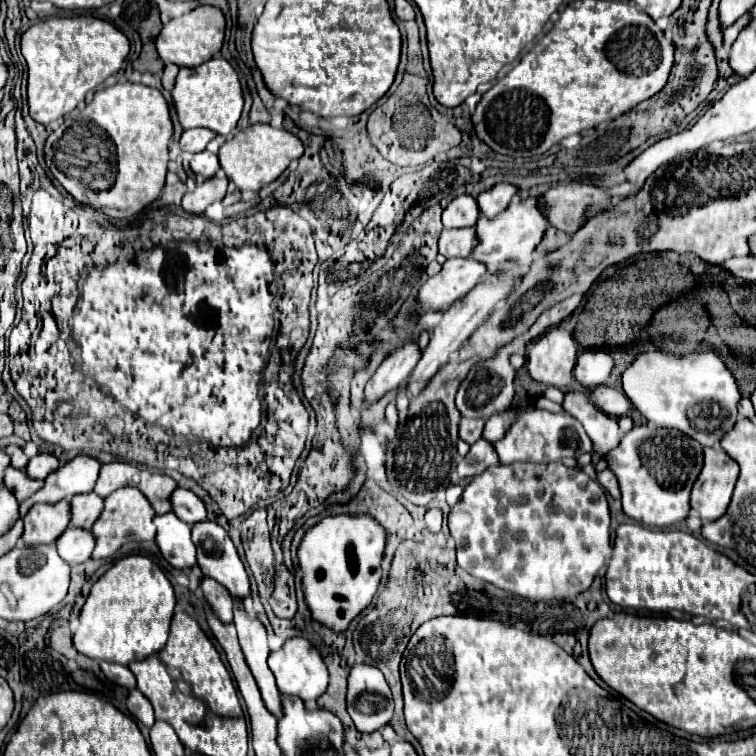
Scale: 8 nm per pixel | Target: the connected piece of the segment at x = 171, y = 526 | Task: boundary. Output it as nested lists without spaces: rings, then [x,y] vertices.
[[[171,512],[157,516],[153,522],[157,526],[157,546],[163,558],[179,570],[193,568],[197,564],[197,558],[195,544],[191,540],[191,526],[175,518]]]

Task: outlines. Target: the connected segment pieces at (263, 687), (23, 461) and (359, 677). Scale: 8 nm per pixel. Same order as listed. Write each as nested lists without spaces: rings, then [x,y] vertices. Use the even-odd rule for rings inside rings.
[[[235,604],[235,620],[233,620],[241,650],[247,658],[247,666],[251,668],[257,686],[261,690],[265,706],[271,710],[273,716],[281,718],[281,696],[275,686],[275,678],[267,666],[269,646],[267,646],[267,634],[263,624],[257,618],[249,618],[243,604]]]
[[[7,446],[5,452],[11,456],[11,466],[15,466],[15,468],[19,468],[19,470],[27,468],[29,458],[23,454],[23,450],[21,450],[19,446]]]
[[[355,664],[349,672],[347,712],[355,728],[363,734],[377,732],[393,716],[391,690],[379,668]]]

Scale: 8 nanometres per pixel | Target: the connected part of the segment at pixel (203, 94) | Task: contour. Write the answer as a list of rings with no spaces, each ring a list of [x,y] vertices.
[[[213,56],[209,62],[197,68],[181,68],[171,94],[179,122],[185,130],[203,126],[225,136],[237,126],[237,120],[243,110],[243,90],[239,76],[223,56]]]

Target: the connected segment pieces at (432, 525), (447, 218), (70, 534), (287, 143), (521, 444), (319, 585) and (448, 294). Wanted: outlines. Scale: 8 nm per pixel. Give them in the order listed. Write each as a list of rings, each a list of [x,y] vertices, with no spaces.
[[[438,508],[429,509],[424,516],[426,528],[432,533],[441,531],[443,522],[442,511]]]
[[[469,194],[457,196],[443,210],[443,226],[445,228],[475,226],[477,218],[479,218],[479,206],[477,206],[477,200],[473,196],[469,196]]]
[[[69,526],[61,534],[61,542],[57,540],[59,556],[71,566],[77,566],[89,560],[93,554],[93,548],[95,548],[95,534],[91,534],[91,530],[79,530],[75,526]]]
[[[251,124],[245,130],[241,130],[237,136],[227,140],[219,150],[221,168],[241,192],[261,190],[269,182],[279,178],[291,160],[301,158],[301,156],[303,156],[301,140],[293,132],[273,128],[271,124]]]
[[[531,408],[523,414],[519,414],[513,424],[507,428],[507,434],[493,444],[495,452],[499,456],[501,464],[511,464],[511,462],[557,462],[561,458],[579,458],[585,452],[591,452],[591,440],[585,434],[583,426],[571,418],[569,414],[553,414],[549,410],[541,408]]]
[[[371,516],[323,518],[305,534],[299,546],[299,564],[303,570],[305,602],[311,608],[313,620],[333,630],[345,630],[365,610],[381,580],[383,548],[385,530]]]
[[[451,258],[443,264],[443,270],[429,278],[419,290],[419,310],[435,312],[451,304],[455,298],[471,290],[483,276],[487,266],[475,262],[475,258]]]

